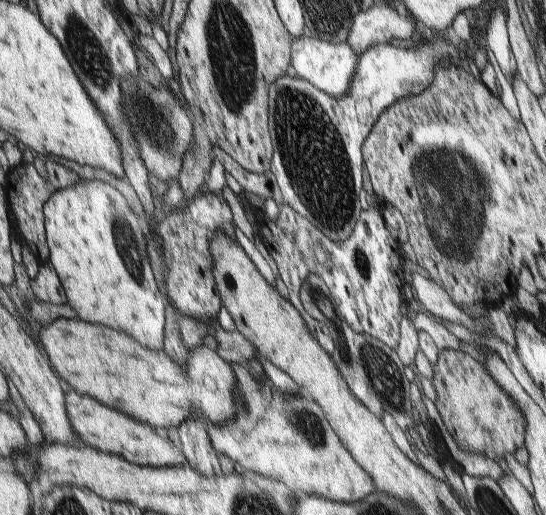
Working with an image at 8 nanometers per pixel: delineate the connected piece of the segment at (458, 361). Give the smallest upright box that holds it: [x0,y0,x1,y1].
[432,349,526,466]

